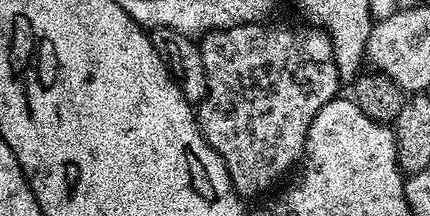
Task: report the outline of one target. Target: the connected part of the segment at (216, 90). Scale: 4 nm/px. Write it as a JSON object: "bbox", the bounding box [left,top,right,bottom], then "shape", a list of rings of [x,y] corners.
{"bbox":[195,22,343,198],"shape":[[[258,22],[255,24],[240,24],[234,28],[223,28],[216,32],[207,32],[199,40],[201,57],[203,58],[203,70],[207,70],[209,89],[207,90],[205,99],[201,101],[195,112],[197,126],[203,134],[206,145],[212,148],[215,155],[221,159],[221,163],[224,164],[229,175],[230,185],[237,191],[238,197],[241,198],[245,198],[245,196],[257,196],[260,192],[267,191],[289,167],[292,169],[300,161],[305,150],[307,130],[311,126],[315,114],[319,114],[319,110],[323,110],[323,106],[327,106],[332,100],[338,99],[339,92],[337,92],[337,87],[342,87],[343,84],[341,72],[337,69],[336,60],[333,59],[333,43],[324,30],[316,26],[288,28],[285,24],[269,23]]]}

